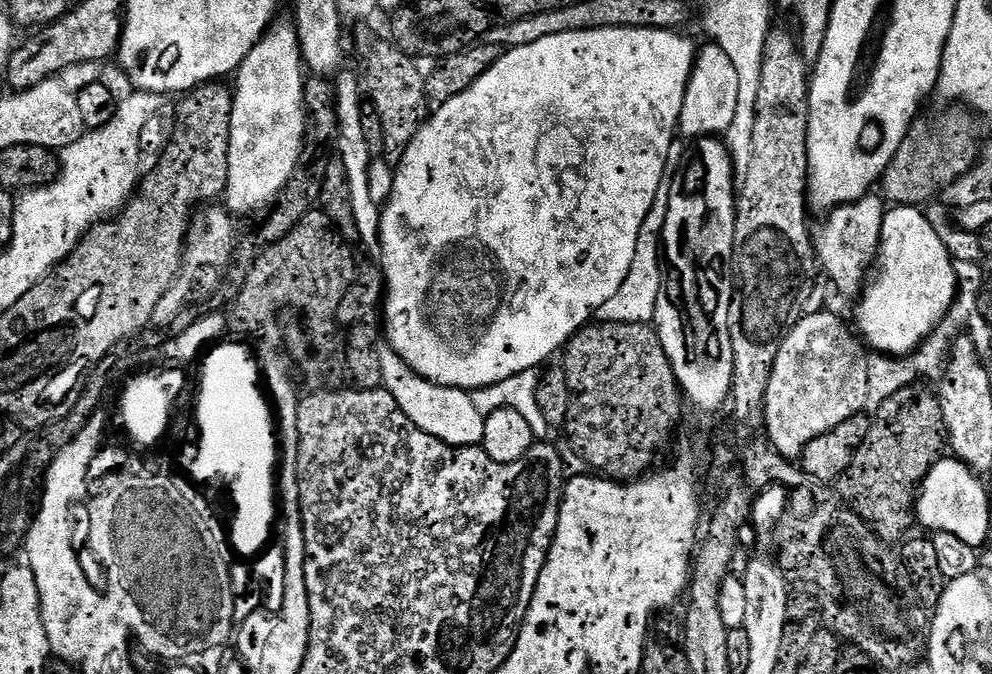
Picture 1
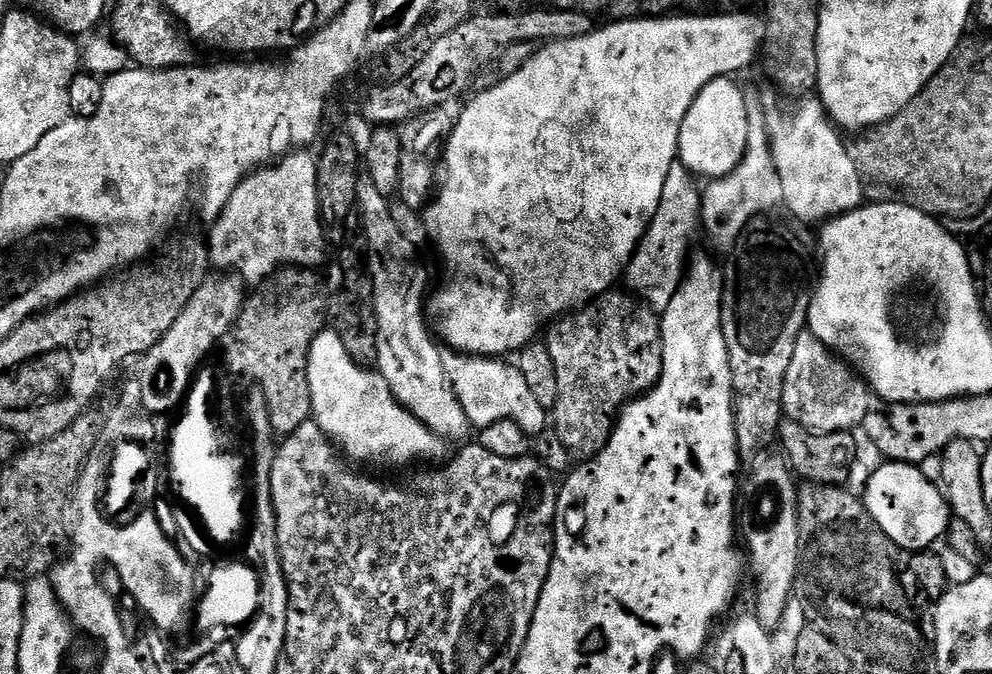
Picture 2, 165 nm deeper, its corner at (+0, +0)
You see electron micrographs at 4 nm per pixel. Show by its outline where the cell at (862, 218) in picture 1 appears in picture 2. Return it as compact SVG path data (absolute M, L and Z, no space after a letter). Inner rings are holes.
M772 92L763 93L762 105L772 157L782 178L783 207L816 225L861 207L866 200L864 184L848 153L849 145L840 141L841 133L828 119L823 104L816 98L800 98L776 108L777 93Z

